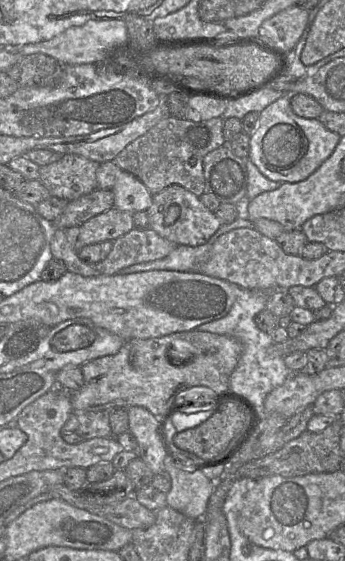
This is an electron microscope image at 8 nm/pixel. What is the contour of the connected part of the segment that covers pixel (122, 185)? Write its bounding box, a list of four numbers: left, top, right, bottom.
[112,169,152,213]

